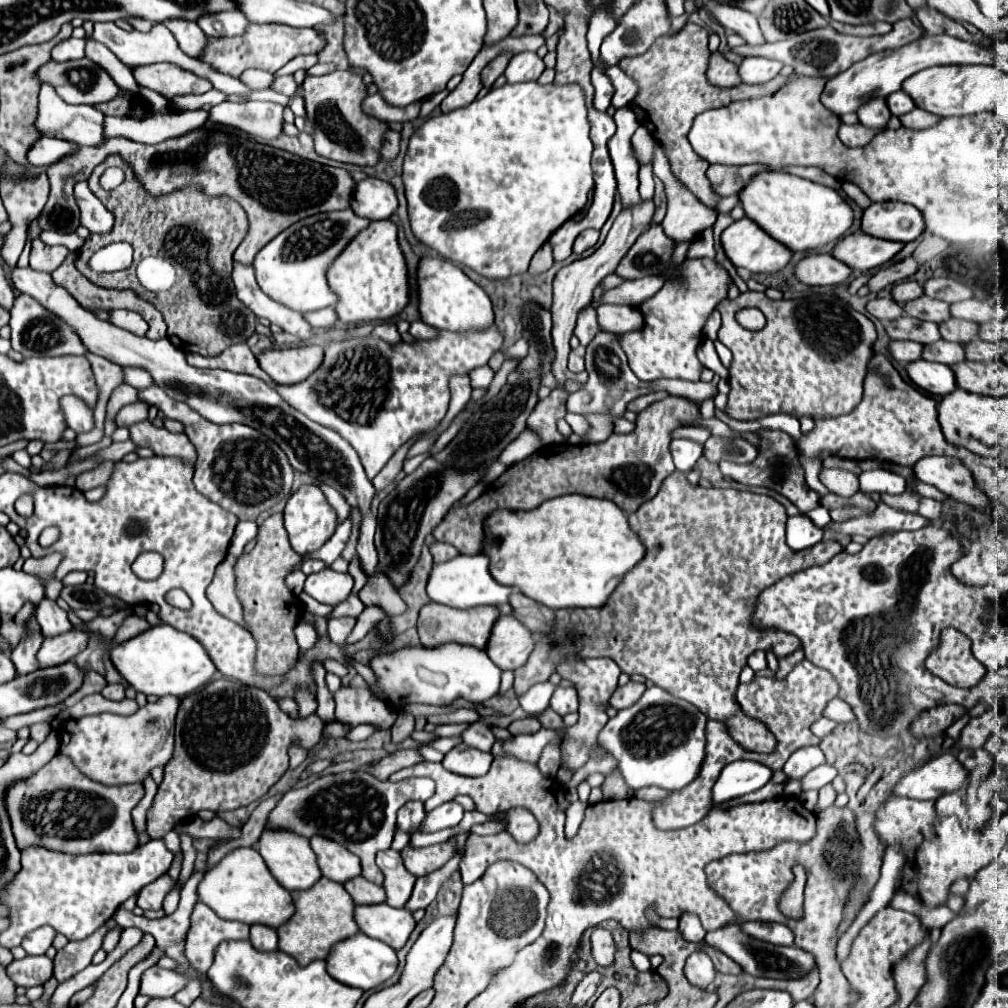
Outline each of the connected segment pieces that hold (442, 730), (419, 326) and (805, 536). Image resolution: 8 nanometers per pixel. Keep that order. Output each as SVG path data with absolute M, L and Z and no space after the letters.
M467 723L461 725L437 725L437 729L433 731L437 737L451 737L451 735L461 735L467 729Z
M415 321L415 323L411 323L409 333L411 333L415 339L425 339L425 341L429 341L429 339L437 339L437 335L439 335L437 329L425 325L423 321Z
M805 515L789 517L787 521L787 545L793 551L801 551L813 547L823 539L823 531Z

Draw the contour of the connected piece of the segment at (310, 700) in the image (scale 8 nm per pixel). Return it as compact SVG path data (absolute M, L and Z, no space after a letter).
M297 691L295 693L295 701L299 703L299 715L301 717L307 717L307 715L311 715L311 713L315 713L315 709L317 709L317 703L315 703L315 697L309 693L309 691Z

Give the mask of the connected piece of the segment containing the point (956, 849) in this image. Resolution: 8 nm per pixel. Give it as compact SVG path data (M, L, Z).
M887 797L883 801L883 805L877 809L875 821L873 821L873 829L879 835L879 841L883 843L883 847L891 847L891 845L901 845L903 855L905 855L905 865L899 871L899 879L897 879L897 889L915 897L923 907L939 907L947 901L949 895L949 887L953 881L957 881L959 877L973 877L979 869L983 869L991 859L995 859L1001 849L1007 843L1007 833L1005 827L999 826L997 819L991 819L989 825L983 831L967 831L961 827L959 817L951 815L951 817L939 817L937 809L935 809L935 801L915 801L915 799L905 799L905 797Z

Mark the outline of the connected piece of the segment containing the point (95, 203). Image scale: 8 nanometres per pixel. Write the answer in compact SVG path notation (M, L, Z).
M77 183L75 185L75 199L81 209L81 225L87 227L91 233L97 235L107 235L111 233L115 225L113 213L91 193L87 183Z

